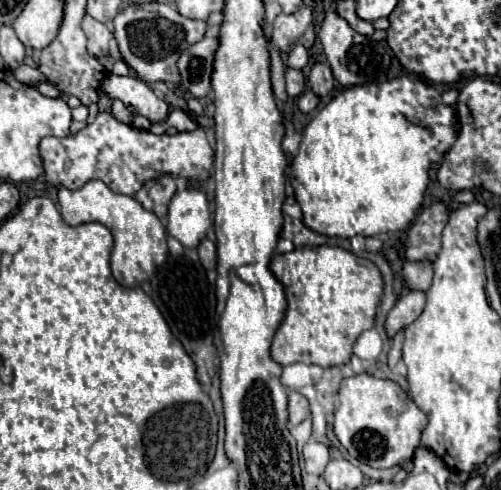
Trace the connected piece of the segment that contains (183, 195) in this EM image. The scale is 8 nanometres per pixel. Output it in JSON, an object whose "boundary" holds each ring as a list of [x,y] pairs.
{"boundary":[[[186,188],[176,192],[168,208],[168,234],[176,238],[184,248],[196,248],[212,224],[210,206],[206,194]]]}

